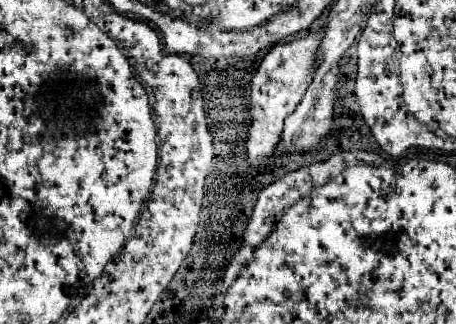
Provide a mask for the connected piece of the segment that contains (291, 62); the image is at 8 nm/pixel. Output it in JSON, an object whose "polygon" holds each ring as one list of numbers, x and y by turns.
{"polygon":[[311,33,311,35,307,35,303,39,295,39,291,43,273,45,269,49,269,53,263,57,263,61,253,77,253,83,251,83,251,105,249,105,251,125,249,125,249,137,245,141,247,163,251,165,253,171,257,171,257,167,261,167,273,155,273,149,281,139,281,129,283,129,285,117,301,101,301,97,311,81,313,57,315,57,319,41,321,41,321,35]]}

